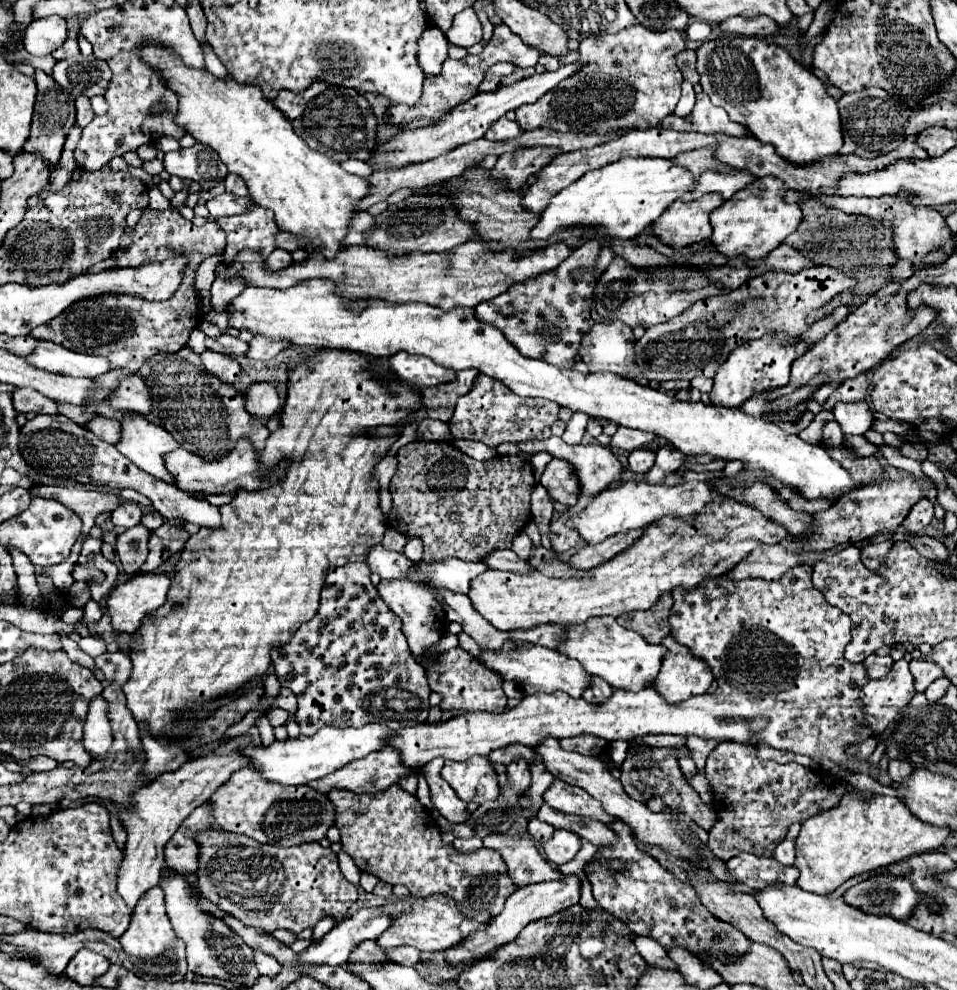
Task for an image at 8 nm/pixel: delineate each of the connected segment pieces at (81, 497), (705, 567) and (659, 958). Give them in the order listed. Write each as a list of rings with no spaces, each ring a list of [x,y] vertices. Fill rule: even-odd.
[[[62,487],[60,489],[60,503],[78,513],[82,519],[82,531],[88,533],[98,515],[110,513],[118,505],[124,503],[122,497],[114,493],[100,493],[100,491],[86,491],[80,487]]]
[[[712,489],[712,501],[690,519],[664,517],[648,525],[640,539],[610,561],[580,571],[578,577],[558,579],[546,577],[538,569],[526,575],[510,571],[486,571],[470,585],[470,601],[474,609],[500,631],[532,629],[536,625],[582,625],[590,617],[620,617],[628,611],[650,609],[664,593],[674,589],[694,591],[702,581],[728,573],[758,543],[780,543],[788,531],[760,515],[760,511],[740,505]]]
[[[636,937],[634,945],[636,945],[636,951],[648,961],[648,965],[658,965],[662,969],[676,969],[674,963],[670,961],[666,949],[662,945],[658,945],[652,937]]]

